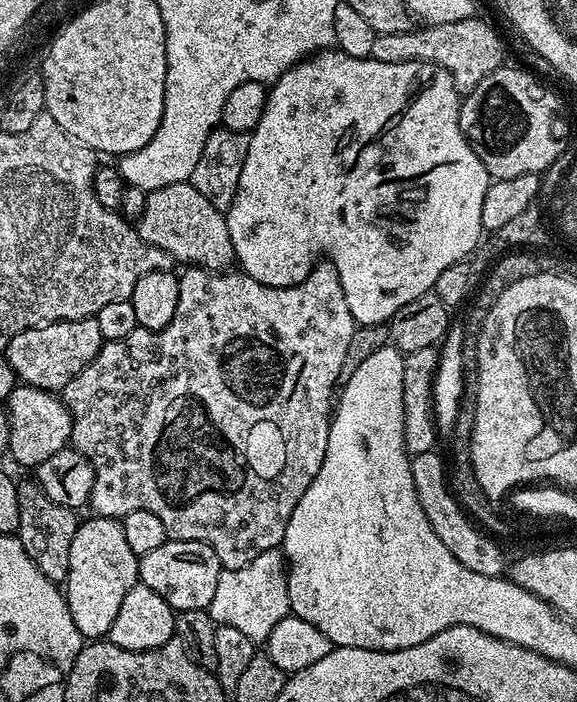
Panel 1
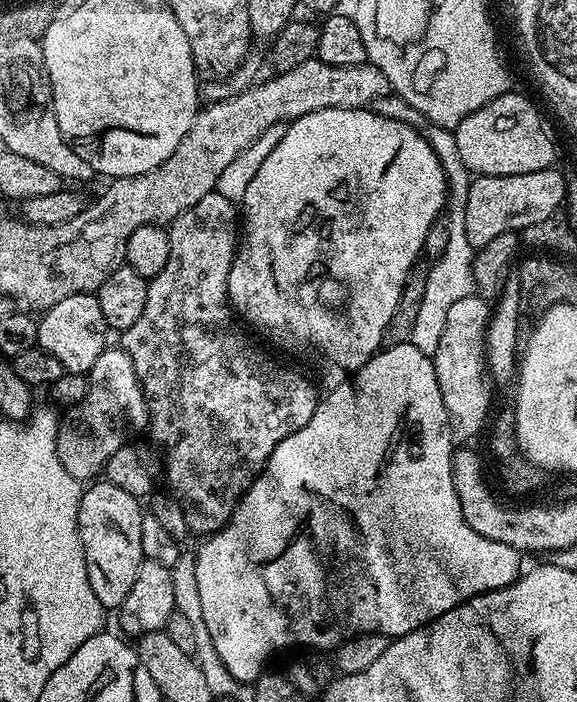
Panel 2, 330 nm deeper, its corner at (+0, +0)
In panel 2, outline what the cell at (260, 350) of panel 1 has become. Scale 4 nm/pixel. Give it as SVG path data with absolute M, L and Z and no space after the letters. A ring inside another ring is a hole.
M213 190L206 194L206 198L201 198L199 202L194 202L190 210L178 214L172 223L167 225L168 237L170 238L170 258L166 258L166 266L162 266L160 273L148 280L146 290L146 307L142 309L142 315L138 322L130 326L122 334L122 347L126 354L130 354L130 362L134 362L134 370L138 376L138 382L144 391L144 400L148 403L148 426L147 435L151 443L162 453L162 480L167 491L182 506L182 514L186 514L186 526L189 533L203 538L211 536L217 532L222 525L228 523L232 516L232 511L236 508L244 491L249 488L259 472L264 468L264 463L274 452L274 446L282 442L282 438L290 438L294 430L302 430L306 422L310 420L310 414L314 414L318 403L316 388L300 372L295 372L292 368L283 368L280 364L275 364L264 353L252 348L246 348L243 338L236 330L233 309L229 305L227 276L230 274L232 260L236 256L238 245L238 208L233 201L222 198L222 194Z

